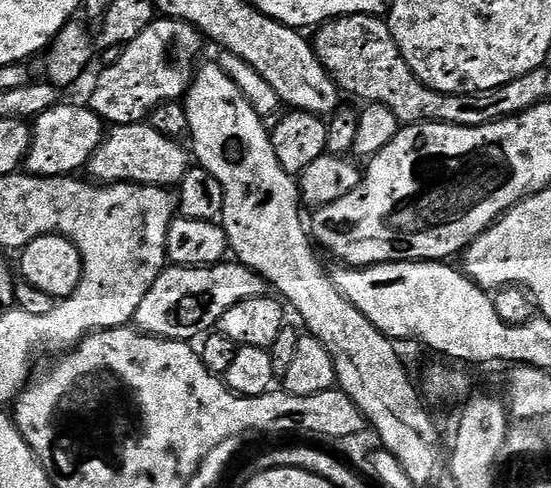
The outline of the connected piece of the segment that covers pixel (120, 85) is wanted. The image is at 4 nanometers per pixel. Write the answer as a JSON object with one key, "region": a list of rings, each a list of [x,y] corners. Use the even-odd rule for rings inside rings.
{"region":[[[153,18],[152,24],[124,48],[122,57],[101,70],[90,106],[105,124],[143,123],[163,103],[175,103],[191,86],[206,41],[196,27],[180,19]]]}

